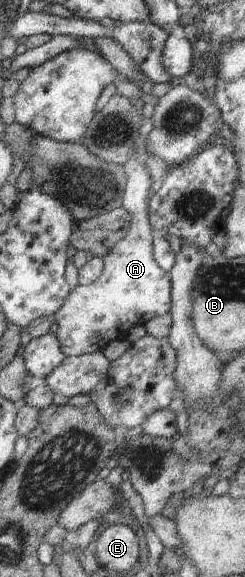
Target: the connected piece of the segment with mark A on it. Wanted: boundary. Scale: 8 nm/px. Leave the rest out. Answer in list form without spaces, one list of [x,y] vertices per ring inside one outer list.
[[[131,156],[121,166],[125,167],[127,175],[123,206],[131,213],[129,233],[105,255],[101,277],[93,283],[79,283],[72,287],[70,298],[55,314],[59,343],[66,357],[102,352],[113,339],[119,337],[122,329],[129,333],[134,325],[147,325],[155,317],[172,310],[171,276],[154,257],[156,232],[150,221],[150,200],[158,182],[151,181],[142,158],[133,159]]]

